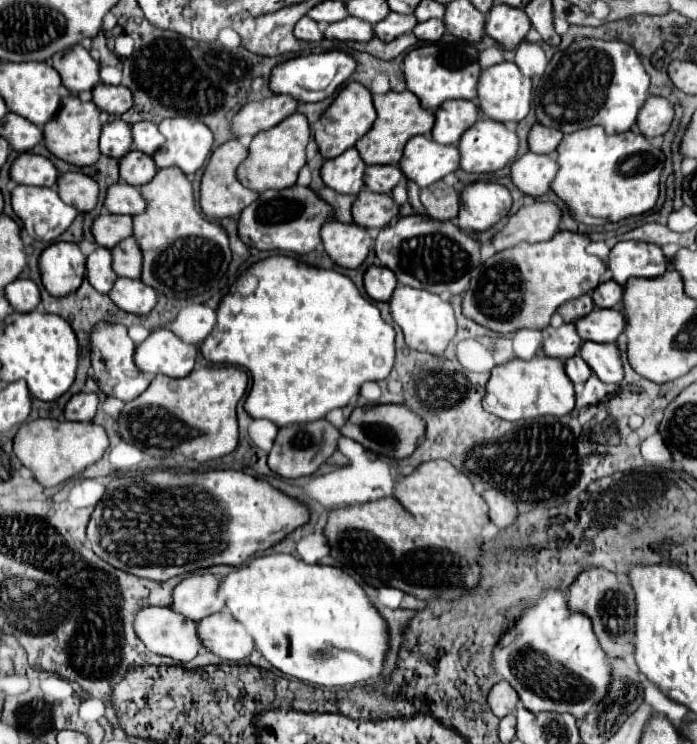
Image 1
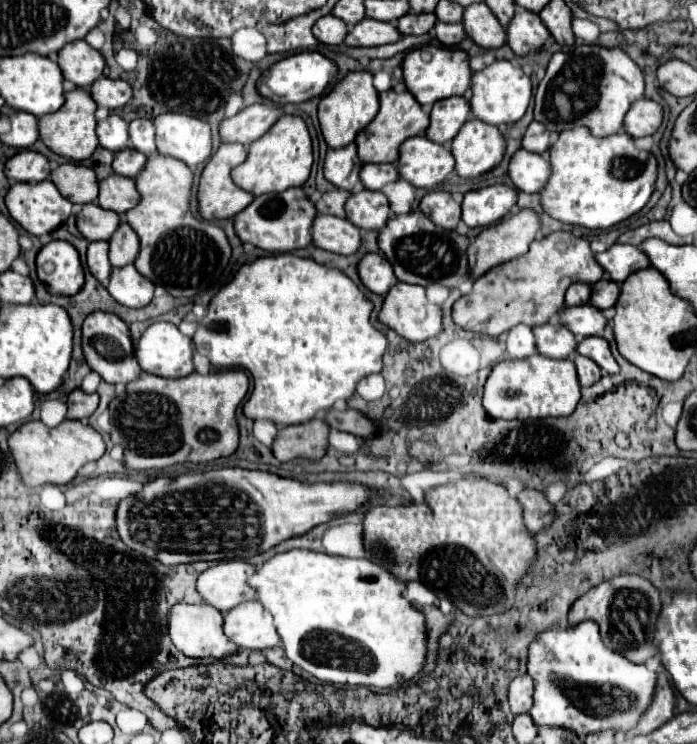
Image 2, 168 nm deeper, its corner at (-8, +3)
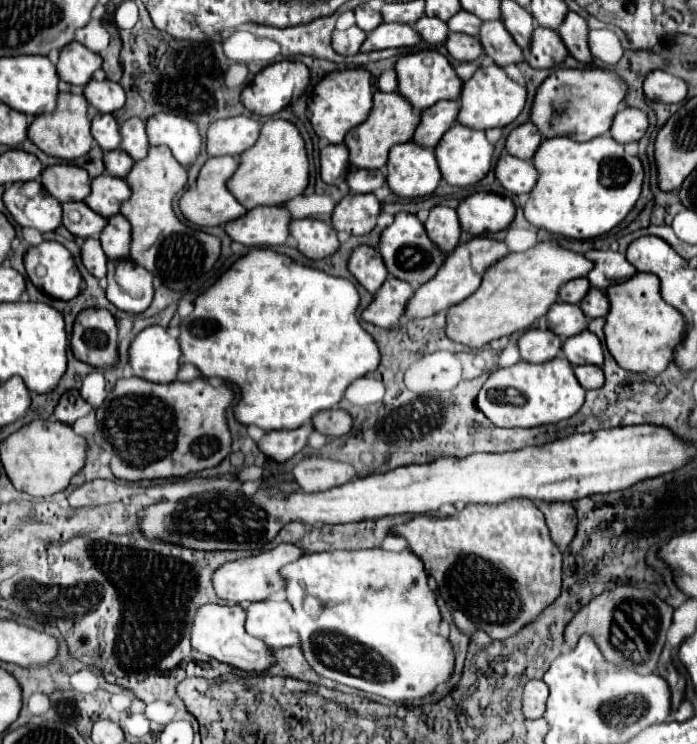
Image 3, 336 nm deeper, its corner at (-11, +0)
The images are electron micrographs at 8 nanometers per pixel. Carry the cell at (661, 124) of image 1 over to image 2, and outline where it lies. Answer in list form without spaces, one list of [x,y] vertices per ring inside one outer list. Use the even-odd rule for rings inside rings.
[[[648,98],[636,100],[624,116],[624,130],[632,138],[652,136],[660,124],[662,124],[662,108]]]

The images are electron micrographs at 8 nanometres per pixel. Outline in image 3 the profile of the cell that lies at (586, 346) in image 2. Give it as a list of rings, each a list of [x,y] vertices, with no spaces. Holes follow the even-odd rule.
[[[583,331],[579,335],[573,335],[571,339],[563,341],[563,355],[569,359],[573,367],[577,365],[603,365],[603,347],[597,335],[591,331]]]

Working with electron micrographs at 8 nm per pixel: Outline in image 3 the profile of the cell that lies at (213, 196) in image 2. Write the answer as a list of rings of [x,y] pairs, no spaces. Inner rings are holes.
[[[211,157],[199,171],[197,183],[195,187],[187,189],[179,201],[179,207],[183,211],[183,215],[199,225],[199,227],[215,227],[215,225],[225,225],[231,219],[239,219],[247,213],[247,209],[231,195],[231,191],[227,189],[227,179],[231,179],[231,175],[237,171],[239,167],[239,159],[237,157]]]

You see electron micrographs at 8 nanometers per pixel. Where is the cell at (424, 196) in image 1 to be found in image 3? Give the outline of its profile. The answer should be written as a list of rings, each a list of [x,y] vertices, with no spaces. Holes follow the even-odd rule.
[[[437,205],[429,211],[425,229],[433,243],[439,243],[441,251],[453,251],[459,243],[461,225],[457,219],[457,211],[447,205]]]

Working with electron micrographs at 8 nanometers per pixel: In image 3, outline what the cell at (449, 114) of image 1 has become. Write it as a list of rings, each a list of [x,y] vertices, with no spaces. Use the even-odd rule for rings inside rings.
[[[439,101],[421,113],[421,123],[415,129],[413,141],[423,147],[435,147],[441,137],[457,123],[459,101]]]

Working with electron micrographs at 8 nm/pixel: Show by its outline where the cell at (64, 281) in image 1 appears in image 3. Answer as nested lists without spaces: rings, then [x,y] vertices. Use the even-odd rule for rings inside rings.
[[[43,241],[25,253],[25,269],[35,287],[55,299],[69,301],[81,291],[81,273],[67,247],[57,241]]]

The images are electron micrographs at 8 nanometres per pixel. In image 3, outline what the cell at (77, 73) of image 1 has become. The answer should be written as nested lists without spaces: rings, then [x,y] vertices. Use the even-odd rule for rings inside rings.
[[[73,41],[61,49],[57,73],[63,81],[83,87],[93,79],[93,73],[101,67],[101,63],[103,63],[101,55],[89,51],[79,41]]]

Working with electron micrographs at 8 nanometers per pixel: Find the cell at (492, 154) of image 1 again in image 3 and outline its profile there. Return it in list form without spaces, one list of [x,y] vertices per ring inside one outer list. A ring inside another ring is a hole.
[[[455,123],[455,127],[451,127],[451,131],[447,131],[447,135],[443,135],[443,139],[439,141],[439,145],[435,149],[443,179],[447,183],[459,185],[459,187],[473,185],[489,173],[493,151],[495,151],[495,147],[493,147],[493,143],[487,141],[483,131],[475,131],[471,127],[461,125],[461,123]]]

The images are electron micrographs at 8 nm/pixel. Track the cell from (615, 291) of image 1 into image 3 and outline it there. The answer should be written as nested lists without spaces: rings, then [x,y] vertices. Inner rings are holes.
[[[591,287],[589,293],[585,295],[585,299],[581,301],[581,309],[589,319],[597,319],[597,317],[605,317],[609,311],[609,299],[605,289],[597,289]]]

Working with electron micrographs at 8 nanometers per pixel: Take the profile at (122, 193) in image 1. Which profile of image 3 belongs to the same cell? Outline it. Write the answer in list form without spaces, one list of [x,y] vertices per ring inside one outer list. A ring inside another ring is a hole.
[[[99,175],[91,181],[91,195],[87,197],[87,205],[99,213],[101,217],[109,219],[121,211],[121,205],[131,197],[131,189],[125,179]]]

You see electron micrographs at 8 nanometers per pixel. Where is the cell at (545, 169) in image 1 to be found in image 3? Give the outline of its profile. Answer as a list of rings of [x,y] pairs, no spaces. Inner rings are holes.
[[[501,155],[495,167],[495,177],[507,191],[521,195],[529,193],[535,187],[539,173],[533,161],[525,161],[513,155]]]

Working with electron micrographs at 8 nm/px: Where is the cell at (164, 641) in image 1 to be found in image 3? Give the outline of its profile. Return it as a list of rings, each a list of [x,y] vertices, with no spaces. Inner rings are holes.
[[[203,605],[197,609],[191,627],[191,645],[221,663],[243,671],[263,671],[273,665],[273,649],[245,631],[245,611],[237,605]]]

